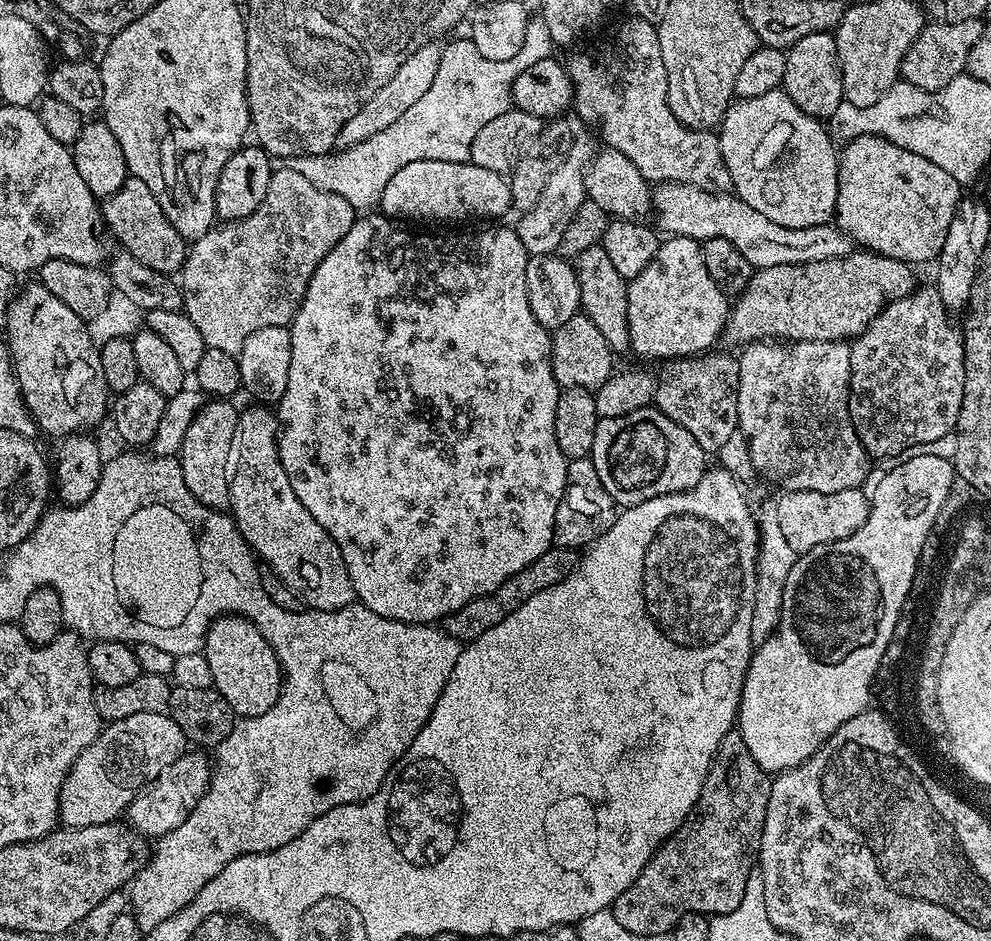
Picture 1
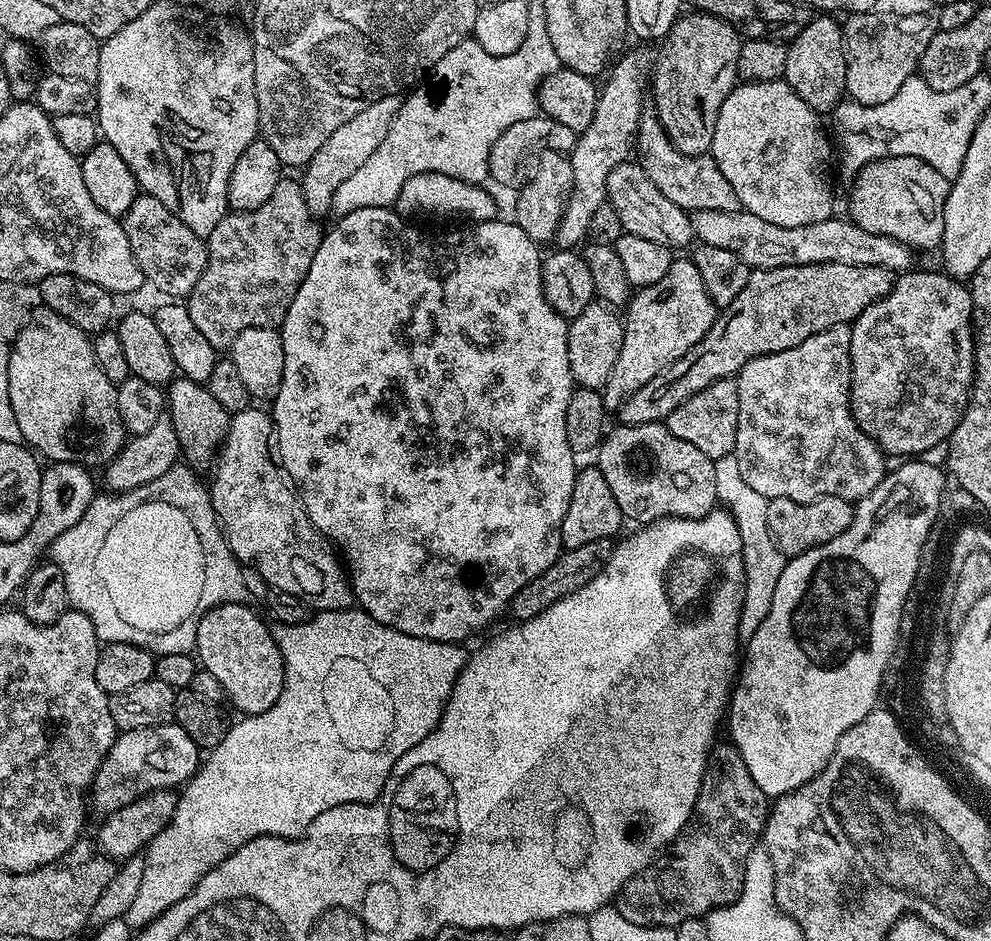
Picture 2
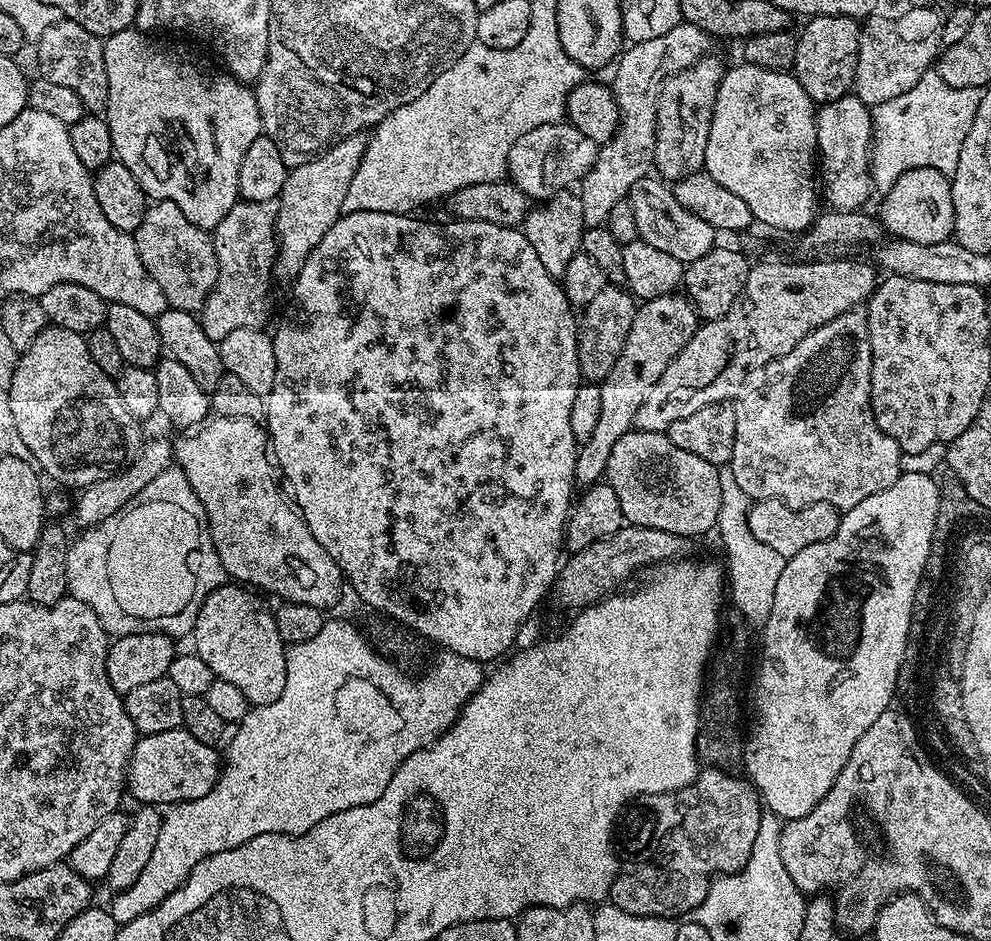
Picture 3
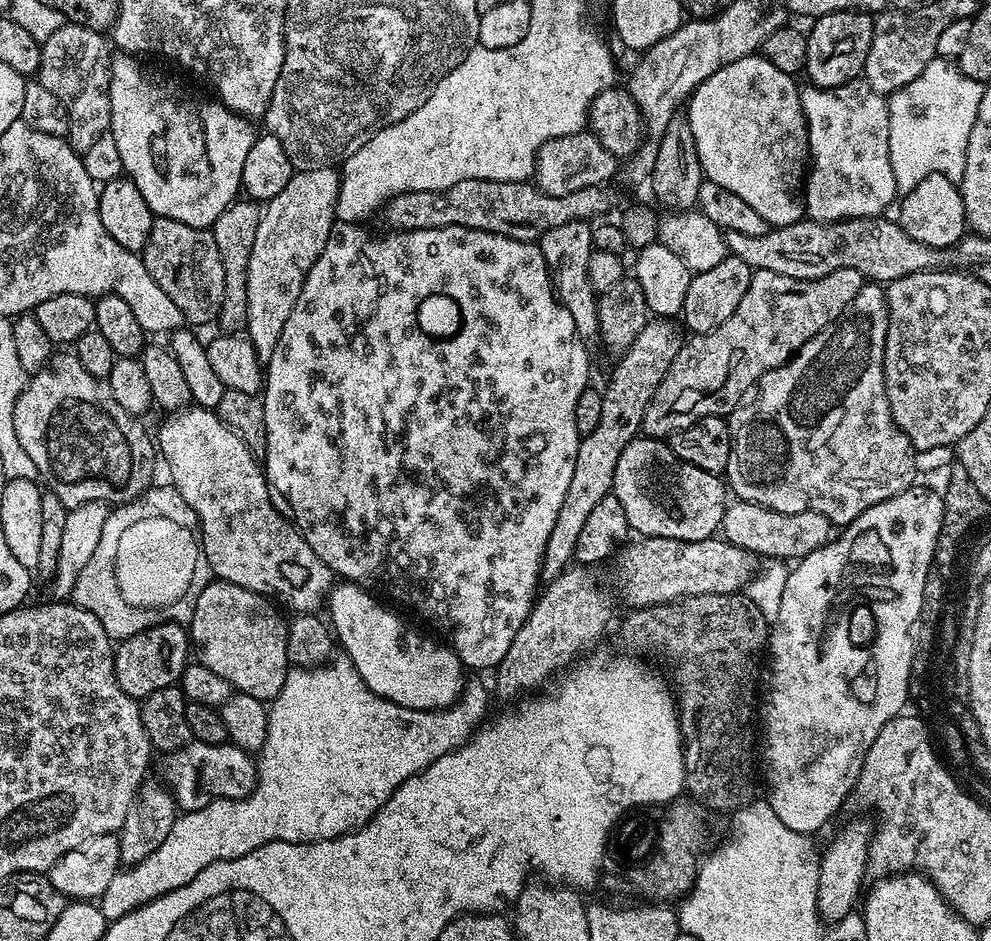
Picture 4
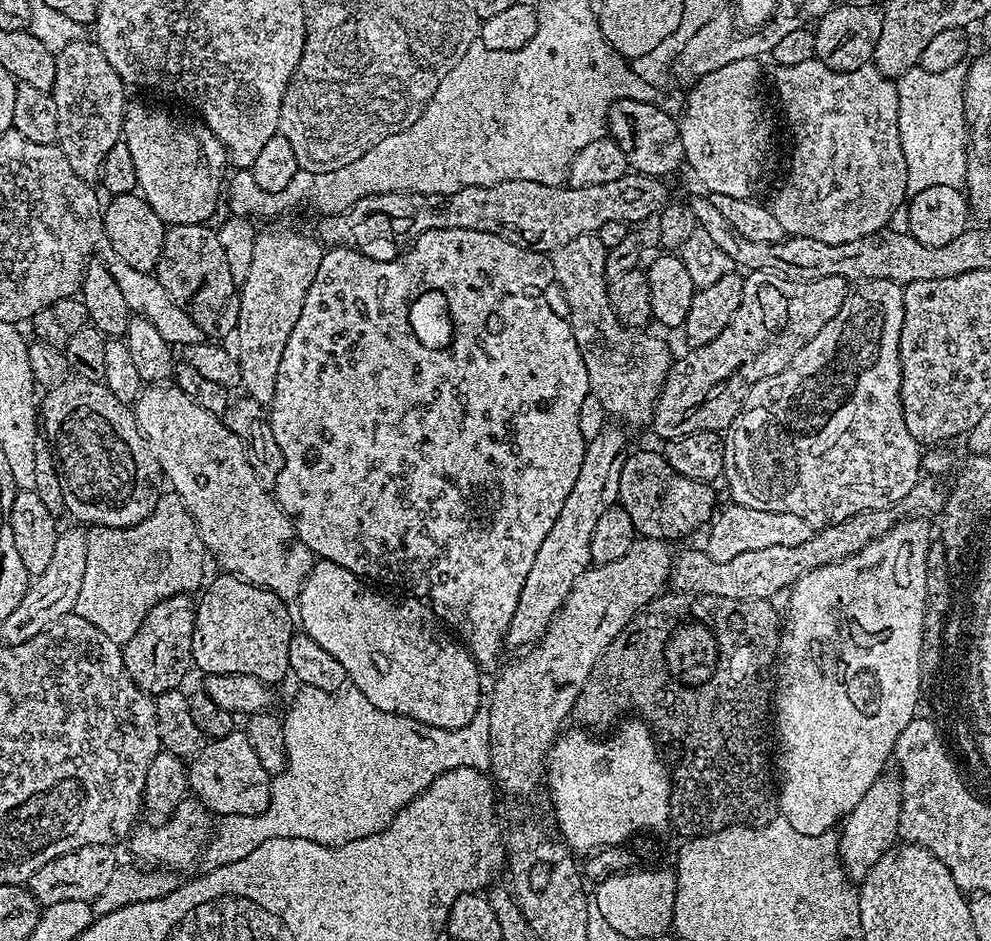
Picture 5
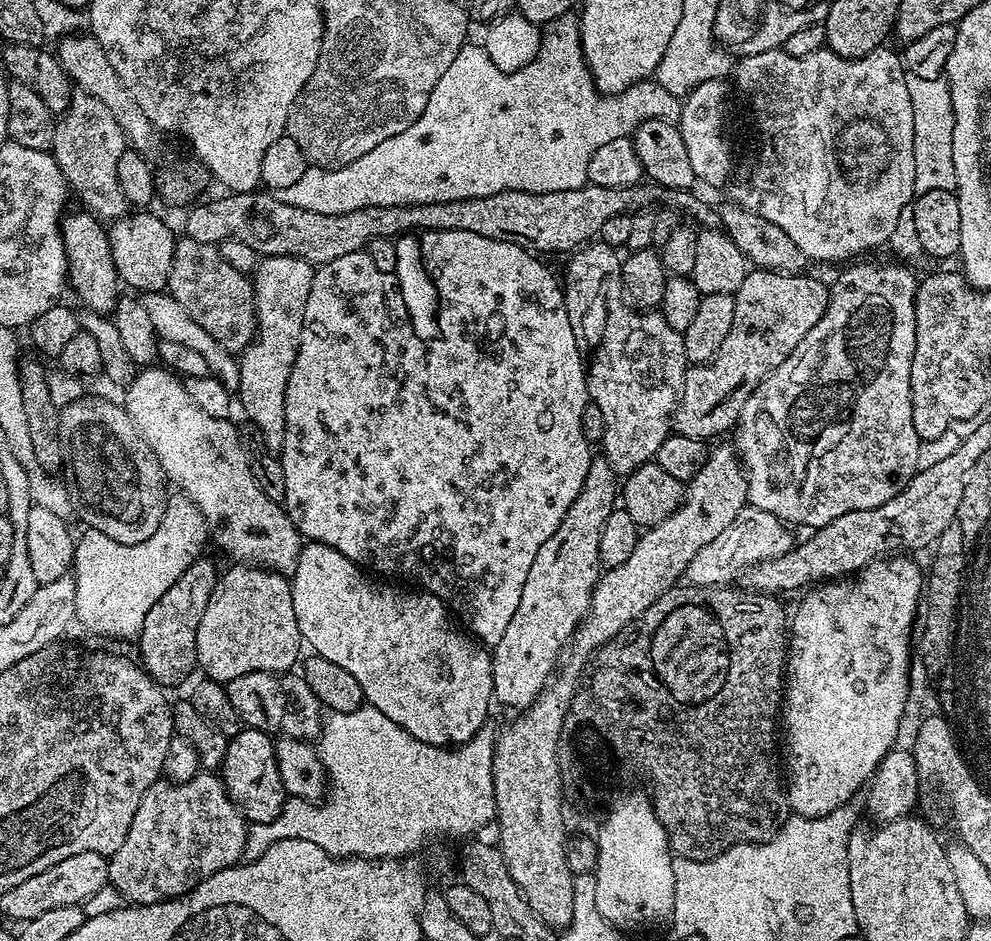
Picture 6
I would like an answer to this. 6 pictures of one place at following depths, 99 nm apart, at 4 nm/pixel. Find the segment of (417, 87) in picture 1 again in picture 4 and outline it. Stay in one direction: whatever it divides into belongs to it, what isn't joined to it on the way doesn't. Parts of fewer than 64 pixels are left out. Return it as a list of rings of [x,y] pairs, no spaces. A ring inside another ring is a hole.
[[[335,167],[293,171],[282,194],[263,205],[258,230],[254,236],[252,256],[248,259],[248,322],[246,335],[261,357],[272,355],[278,337],[302,286],[310,266],[322,254],[337,223],[336,203],[340,197],[341,173]]]

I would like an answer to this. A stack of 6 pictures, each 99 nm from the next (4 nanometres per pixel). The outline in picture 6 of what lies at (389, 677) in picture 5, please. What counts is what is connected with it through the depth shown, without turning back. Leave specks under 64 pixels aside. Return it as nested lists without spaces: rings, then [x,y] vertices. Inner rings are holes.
[[[305,543],[300,549],[298,566],[290,577],[292,601],[294,602],[294,618],[298,618],[298,630],[303,643],[307,647],[309,644],[312,647],[311,651],[315,655],[326,658],[330,662],[338,662],[338,666],[342,666],[342,670],[348,671],[349,674],[354,674],[354,678],[358,678],[358,686],[362,686],[365,701],[371,707],[382,710],[382,714],[386,714],[386,718],[390,718],[390,722],[402,726],[402,730],[406,730],[414,738],[418,738],[427,744],[439,744],[441,746],[465,744],[467,740],[474,738],[474,734],[489,719],[488,707],[493,707],[494,704],[492,695],[492,658],[489,649],[473,639],[467,631],[457,627],[444,601],[437,598],[434,593],[423,590],[403,592],[400,588],[391,588],[388,585],[391,583],[381,582],[379,579],[376,579],[377,581],[371,580],[371,578],[376,579],[369,575],[360,565],[350,562],[350,558],[338,554],[338,550],[334,550],[325,544]]]

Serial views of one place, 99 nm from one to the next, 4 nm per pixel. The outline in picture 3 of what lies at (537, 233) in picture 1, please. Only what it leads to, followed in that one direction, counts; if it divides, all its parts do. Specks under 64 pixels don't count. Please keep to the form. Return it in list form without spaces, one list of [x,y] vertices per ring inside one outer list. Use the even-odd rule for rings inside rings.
[[[681,23],[662,34],[662,38],[650,38],[646,42],[629,43],[615,61],[616,73],[610,79],[610,87],[618,102],[620,124],[612,139],[599,145],[594,166],[584,175],[582,199],[584,202],[584,227],[599,228],[607,221],[618,202],[629,195],[639,179],[647,177],[654,168],[656,153],[656,111],[660,97],[660,85],[668,77],[686,70],[709,51],[710,37],[698,26]]]

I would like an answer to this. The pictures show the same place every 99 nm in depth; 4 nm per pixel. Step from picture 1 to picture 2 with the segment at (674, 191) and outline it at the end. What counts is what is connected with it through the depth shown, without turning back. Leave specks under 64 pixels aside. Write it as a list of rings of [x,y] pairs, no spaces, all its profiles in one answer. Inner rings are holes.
[[[702,210],[691,213],[691,220],[699,243],[719,246],[721,250],[738,254],[752,270],[803,264],[841,264],[878,266],[893,274],[903,274],[913,267],[913,249],[894,238],[886,238],[886,234],[870,234],[870,230],[862,230],[862,226],[848,218],[810,222],[810,226],[774,226],[774,222],[766,222],[766,218],[758,218],[758,214],[743,210]]]

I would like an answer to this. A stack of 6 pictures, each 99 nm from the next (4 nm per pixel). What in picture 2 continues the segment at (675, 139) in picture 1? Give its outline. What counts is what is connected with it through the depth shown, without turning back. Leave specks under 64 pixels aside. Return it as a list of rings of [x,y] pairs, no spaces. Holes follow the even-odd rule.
[[[652,114],[640,117],[640,128],[636,131],[635,155],[642,170],[662,190],[675,206],[684,209],[687,213],[701,212],[702,210],[726,210],[735,212],[740,208],[738,194],[734,194],[734,186],[722,178],[722,170],[718,170],[718,162],[714,162],[711,154],[703,156],[687,156],[682,154],[670,142],[664,133],[659,119]]]

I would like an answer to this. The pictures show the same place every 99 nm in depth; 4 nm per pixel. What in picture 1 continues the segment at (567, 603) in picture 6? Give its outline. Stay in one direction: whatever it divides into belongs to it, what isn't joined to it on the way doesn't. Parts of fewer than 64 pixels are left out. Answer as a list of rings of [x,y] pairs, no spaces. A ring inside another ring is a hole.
[[[669,235],[661,243],[658,254],[654,254],[650,266],[638,278],[628,281],[628,342],[633,353],[636,351],[648,360],[671,362],[707,353],[713,347],[711,344],[723,337],[730,297],[710,278],[700,246],[701,241],[694,238]]]

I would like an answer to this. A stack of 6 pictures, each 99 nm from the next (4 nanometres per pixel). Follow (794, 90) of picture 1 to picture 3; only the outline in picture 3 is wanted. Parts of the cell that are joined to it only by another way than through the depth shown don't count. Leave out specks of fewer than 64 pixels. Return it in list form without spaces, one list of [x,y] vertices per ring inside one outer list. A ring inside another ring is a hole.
[[[813,16],[805,24],[796,36],[796,81],[817,106],[849,95],[856,83],[861,21],[855,16]]]

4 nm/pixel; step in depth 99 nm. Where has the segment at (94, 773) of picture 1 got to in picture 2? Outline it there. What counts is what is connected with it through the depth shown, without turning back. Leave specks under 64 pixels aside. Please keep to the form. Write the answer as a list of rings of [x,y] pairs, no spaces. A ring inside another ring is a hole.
[[[178,723],[121,731],[98,774],[92,779],[91,807],[93,804],[100,814],[107,814],[118,811],[122,806],[130,806],[130,802],[148,796],[151,792],[179,789],[195,776],[201,763],[202,749]]]

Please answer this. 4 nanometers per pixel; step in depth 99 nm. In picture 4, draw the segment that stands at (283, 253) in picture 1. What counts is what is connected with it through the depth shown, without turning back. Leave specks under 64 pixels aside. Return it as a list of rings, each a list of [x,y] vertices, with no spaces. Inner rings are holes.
[[[248,198],[237,199],[212,225],[214,242],[218,242],[218,254],[222,254],[222,270],[224,271],[224,297],[218,317],[219,331],[224,334],[236,334],[248,322],[248,259],[252,256],[254,236],[258,230],[258,222],[262,208],[259,203]]]

